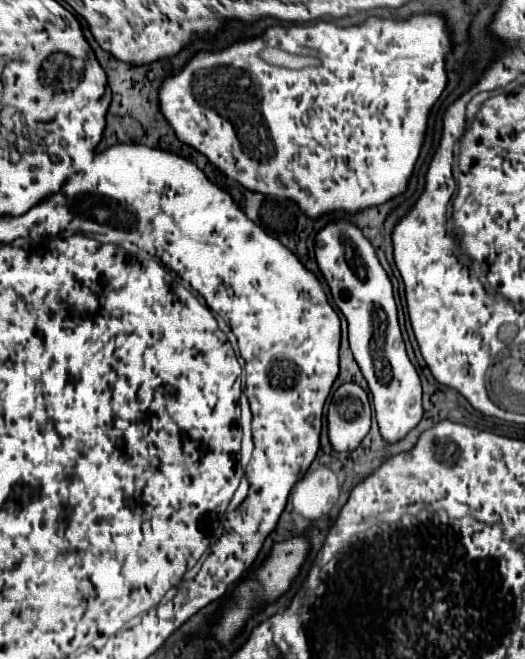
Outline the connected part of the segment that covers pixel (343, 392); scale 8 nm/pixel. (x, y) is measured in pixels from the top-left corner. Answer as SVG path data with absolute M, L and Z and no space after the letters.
M342 384L328 408L328 436L336 452L356 450L370 432L370 404L358 384Z

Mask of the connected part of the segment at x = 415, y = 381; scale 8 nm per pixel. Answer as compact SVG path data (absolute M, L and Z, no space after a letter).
M332 220L314 238L314 254L324 274L334 304L348 320L348 338L354 358L374 396L380 436L386 444L396 444L422 420L420 376L406 354L402 342L392 282L378 262L374 246L350 220Z

